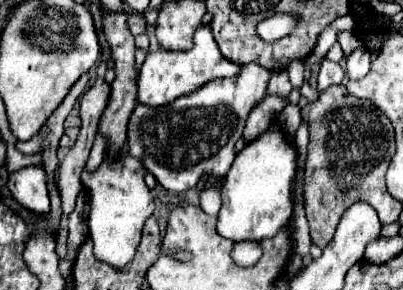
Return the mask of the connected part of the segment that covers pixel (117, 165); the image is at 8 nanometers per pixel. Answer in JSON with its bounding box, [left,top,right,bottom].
[81,154,155,268]

